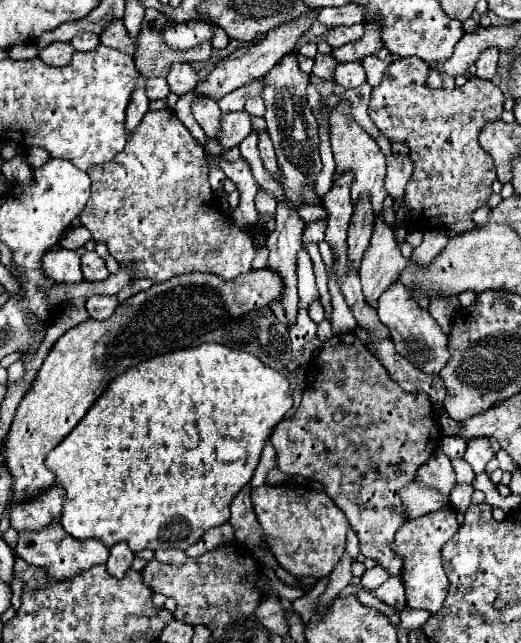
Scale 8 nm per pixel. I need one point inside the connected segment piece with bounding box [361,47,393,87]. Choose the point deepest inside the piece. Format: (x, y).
(375, 66)

